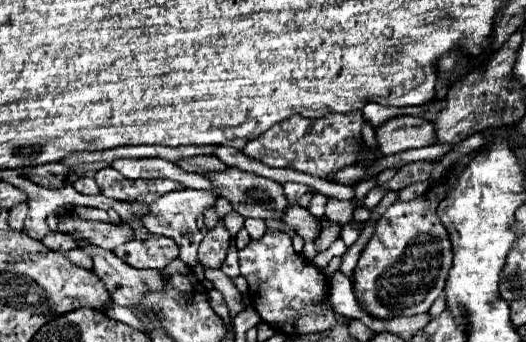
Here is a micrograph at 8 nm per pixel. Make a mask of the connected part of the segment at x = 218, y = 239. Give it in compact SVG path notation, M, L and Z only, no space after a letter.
M220 219L218 225L212 231L208 231L200 243L200 251L198 251L200 263L204 267L218 269L222 265L222 261L226 259L228 245L230 245L230 233Z

